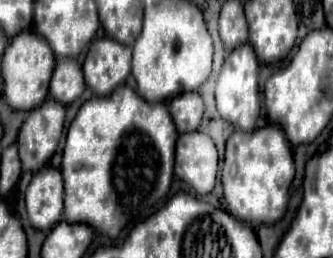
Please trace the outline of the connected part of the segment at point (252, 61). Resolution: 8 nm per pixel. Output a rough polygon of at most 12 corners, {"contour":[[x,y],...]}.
{"contour":[[250,45],[230,53],[216,81],[224,121],[254,131],[258,69]]}

